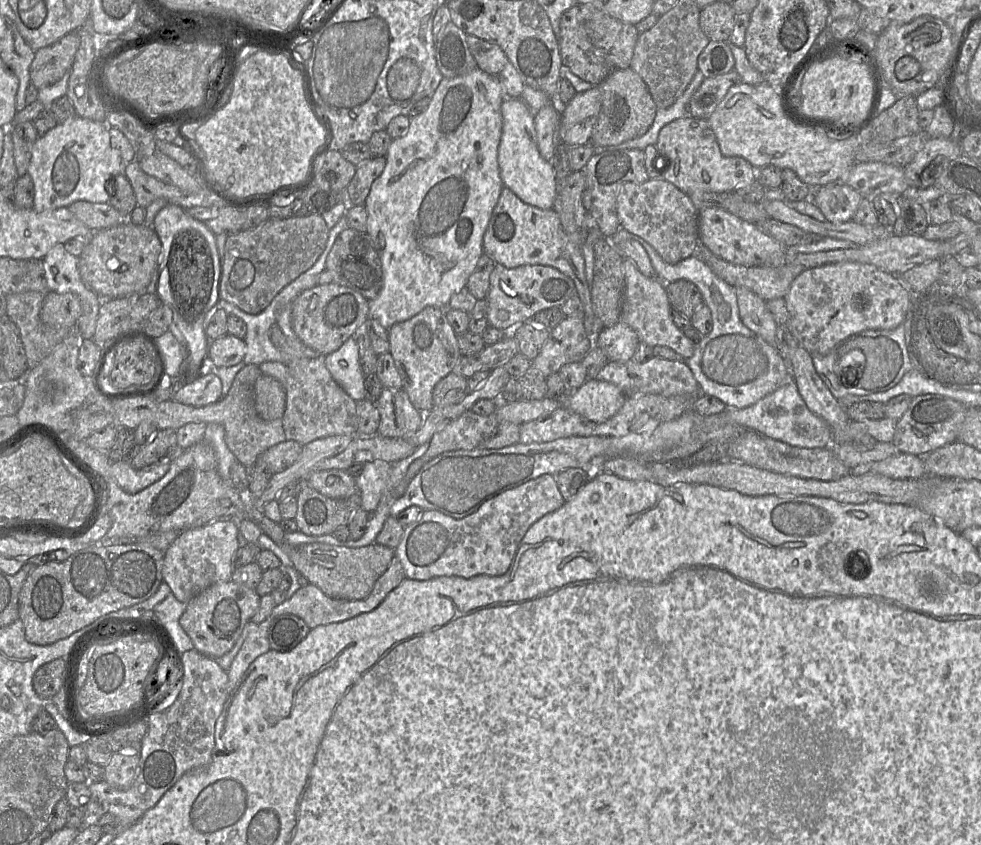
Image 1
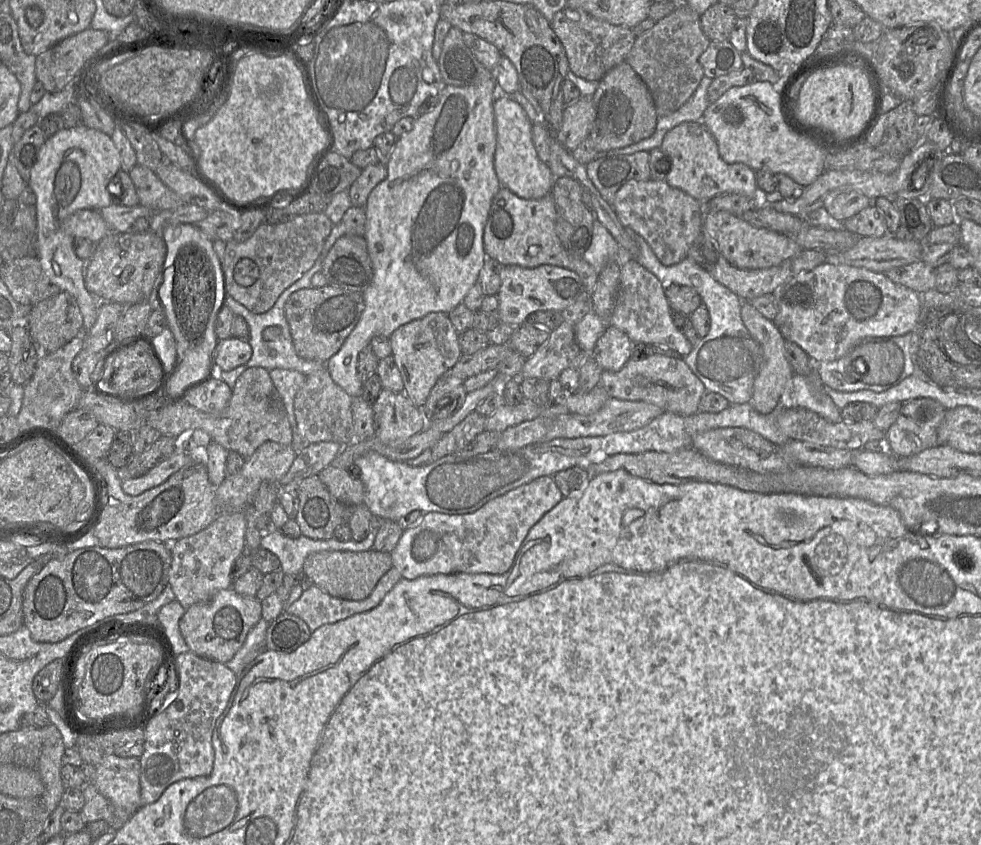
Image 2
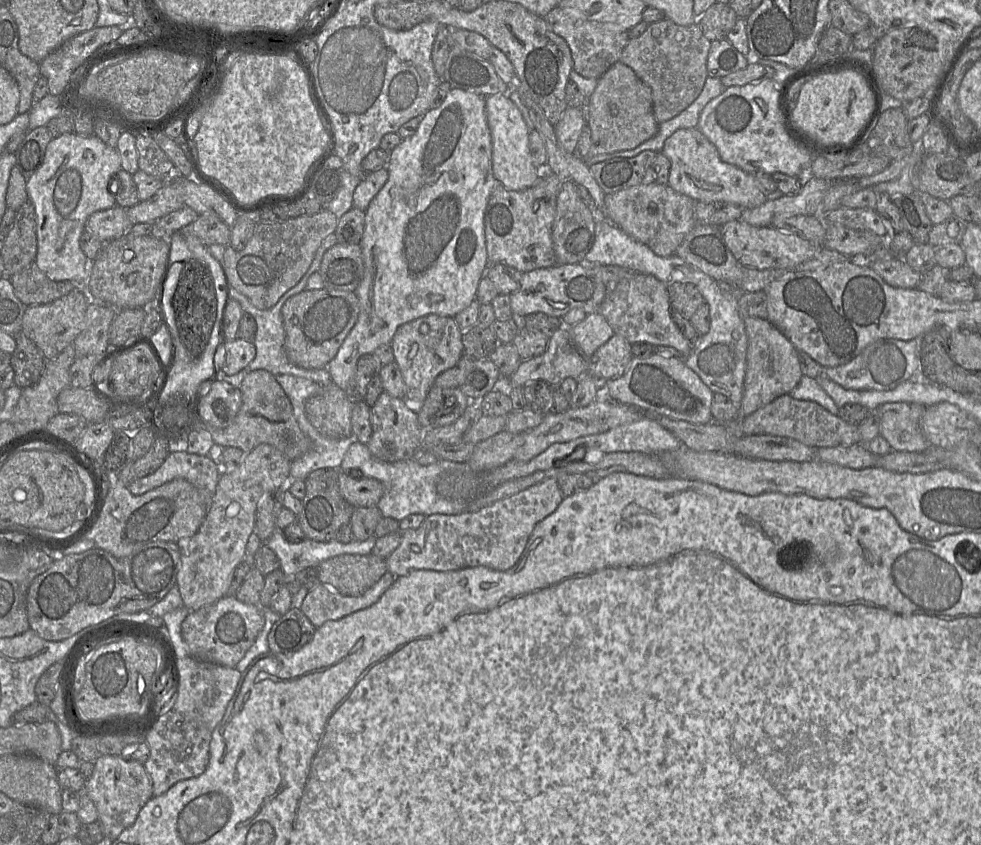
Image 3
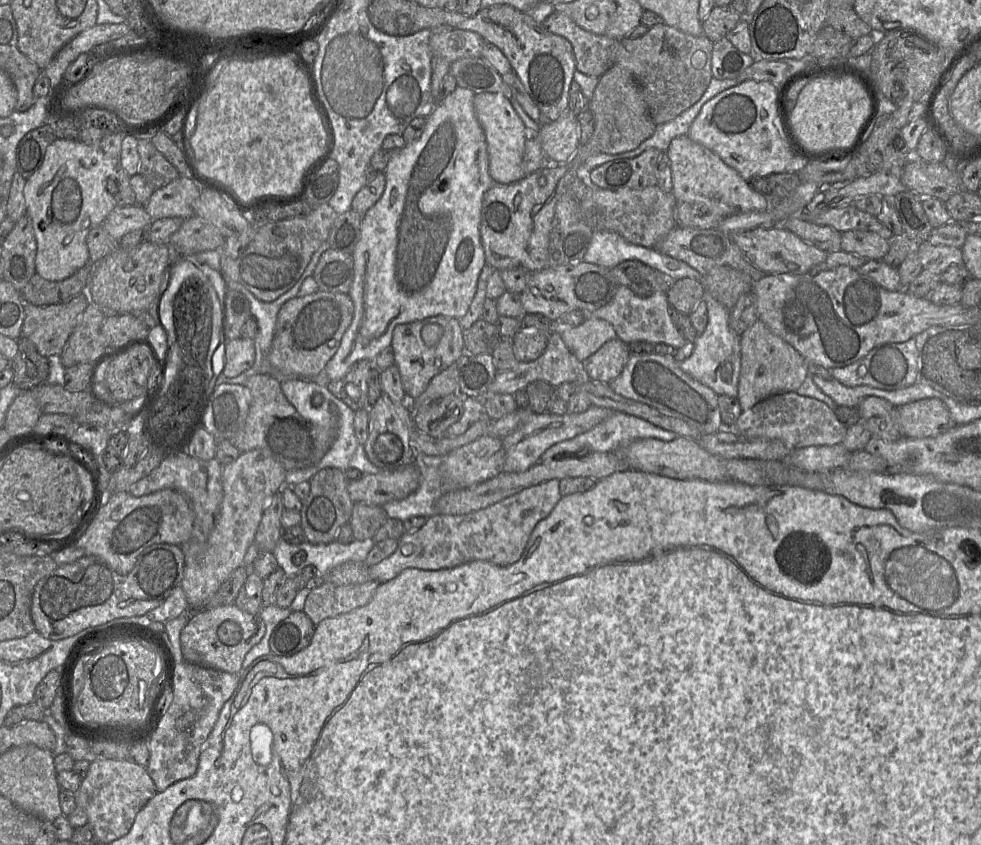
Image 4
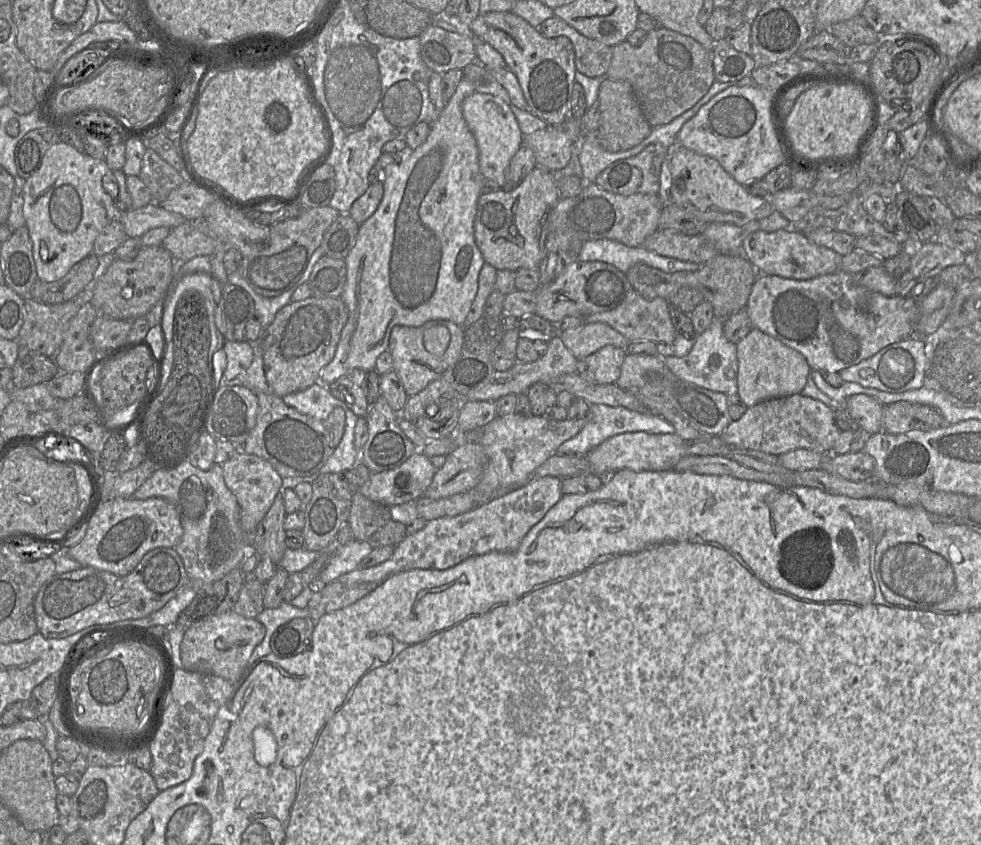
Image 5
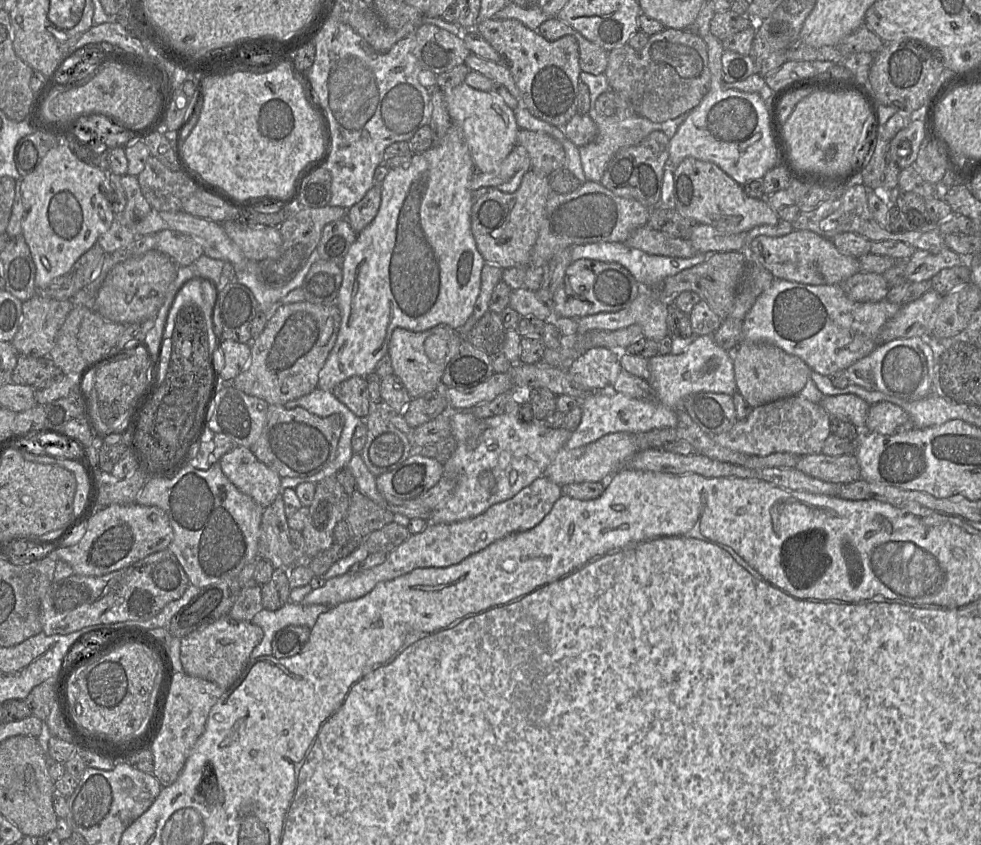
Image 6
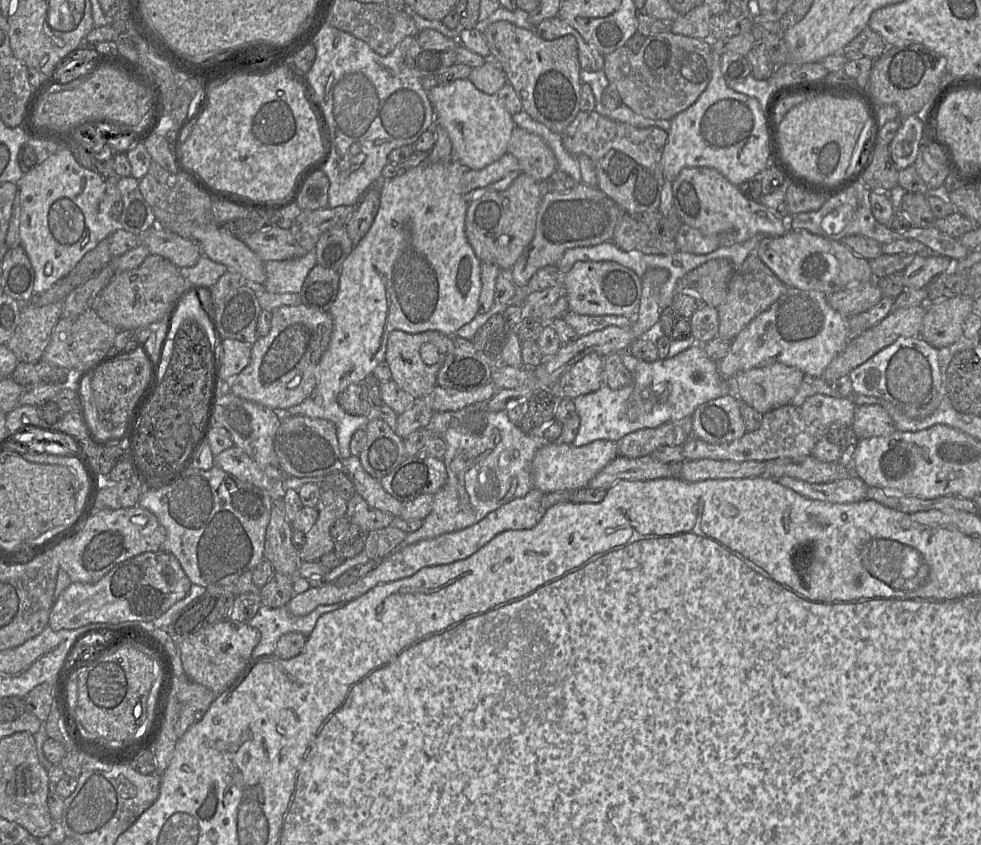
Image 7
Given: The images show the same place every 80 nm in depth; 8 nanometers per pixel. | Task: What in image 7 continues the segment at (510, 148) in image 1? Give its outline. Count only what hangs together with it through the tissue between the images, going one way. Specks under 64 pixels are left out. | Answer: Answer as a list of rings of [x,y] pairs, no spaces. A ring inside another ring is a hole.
[[[468,79],[438,84],[427,91],[433,106],[436,124],[443,126],[452,143],[452,158],[471,170],[481,170],[507,153],[515,123],[497,94],[488,95],[478,90]]]

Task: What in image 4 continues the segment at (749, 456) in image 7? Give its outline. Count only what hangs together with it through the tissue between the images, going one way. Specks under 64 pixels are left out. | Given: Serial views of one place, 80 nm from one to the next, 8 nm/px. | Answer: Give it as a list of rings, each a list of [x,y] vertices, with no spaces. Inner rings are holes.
[[[786,392],[771,395],[751,409],[743,411],[732,427],[724,429],[731,429],[748,438],[780,440],[791,449],[800,449],[841,444],[848,428],[824,402],[796,392]]]

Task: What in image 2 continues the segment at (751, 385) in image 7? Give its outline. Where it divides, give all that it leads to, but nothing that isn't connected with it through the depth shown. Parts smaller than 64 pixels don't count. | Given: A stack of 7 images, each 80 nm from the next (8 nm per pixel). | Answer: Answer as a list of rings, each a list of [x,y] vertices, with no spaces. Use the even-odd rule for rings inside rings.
[[[749,301],[742,302],[741,319],[751,336],[759,343],[763,352],[761,367],[755,377],[752,397],[748,403],[759,413],[768,414],[776,408],[786,384],[794,375],[793,369],[785,357],[786,340],[773,321],[765,318]]]

